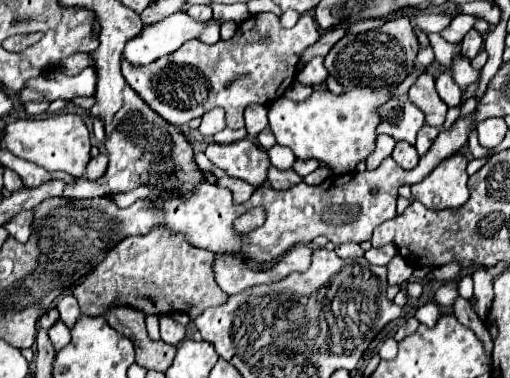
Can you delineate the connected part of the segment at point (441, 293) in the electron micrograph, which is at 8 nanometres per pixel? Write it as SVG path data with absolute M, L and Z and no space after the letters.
M456 281L442 283L442 285L440 285L440 289L438 289L438 291L436 291L436 295L434 295L436 303L438 303L438 305L444 305L444 307L452 305L456 297L458 297L458 291L456 291Z

